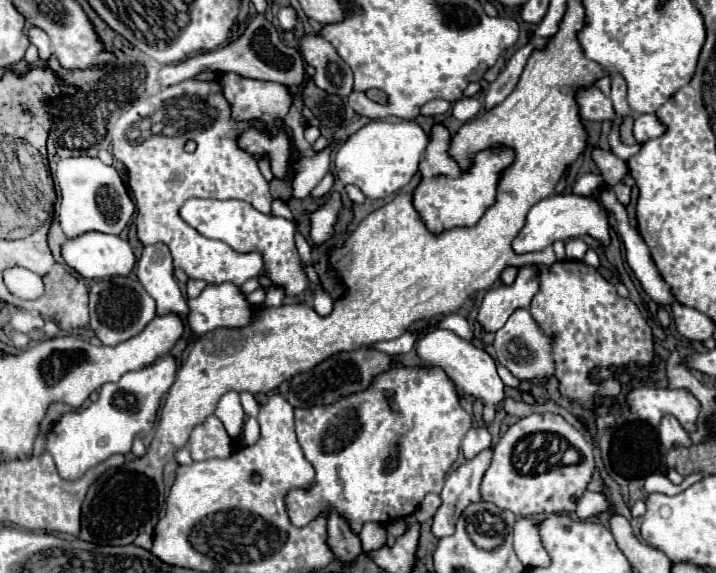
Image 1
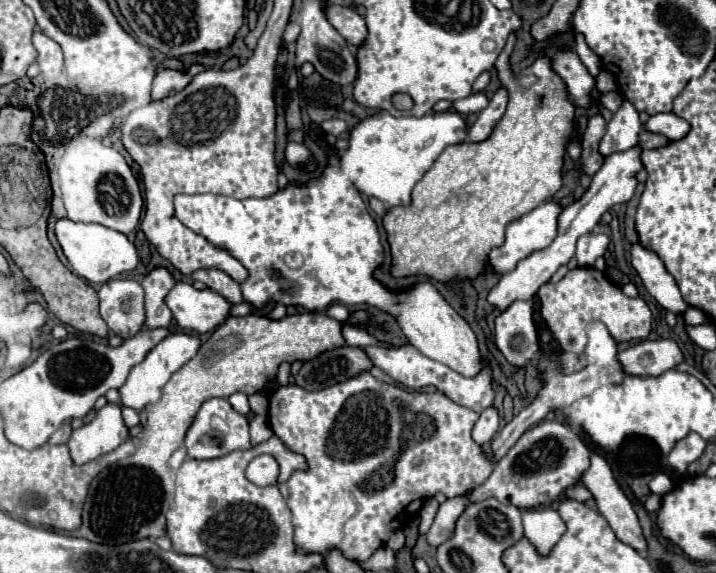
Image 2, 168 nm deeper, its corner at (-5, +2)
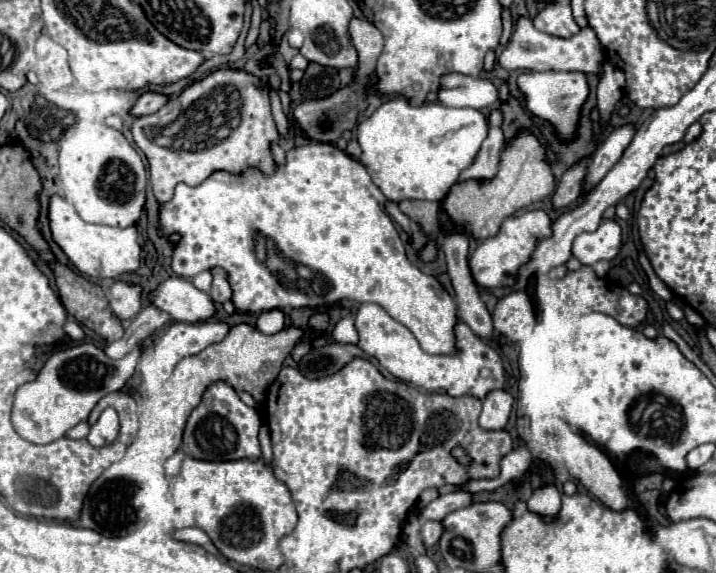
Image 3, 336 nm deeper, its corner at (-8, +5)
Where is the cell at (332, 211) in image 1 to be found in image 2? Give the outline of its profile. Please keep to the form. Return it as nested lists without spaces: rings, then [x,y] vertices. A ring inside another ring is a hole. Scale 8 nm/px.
[[[329,158],[329,164],[321,178],[309,180],[307,186],[287,186],[269,198],[247,198],[235,200],[217,194],[195,194],[175,196],[175,216],[193,232],[205,236],[211,244],[229,250],[249,272],[247,280],[241,284],[243,298],[255,308],[261,308],[269,300],[279,304],[303,306],[311,312],[323,312],[331,304],[369,304],[397,318],[401,330],[409,342],[427,358],[455,368],[461,376],[475,376],[479,372],[479,346],[471,326],[445,302],[437,288],[429,282],[419,282],[415,288],[403,294],[387,292],[377,280],[373,280],[373,270],[383,260],[383,246],[379,230],[367,212],[359,190],[341,172],[339,162]]]

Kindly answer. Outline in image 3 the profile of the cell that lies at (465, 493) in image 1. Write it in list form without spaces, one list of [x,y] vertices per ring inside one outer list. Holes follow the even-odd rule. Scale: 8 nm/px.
[[[426,521],[420,529],[420,537],[422,537],[422,543],[424,547],[432,547],[438,543],[442,535],[442,523],[440,521]]]

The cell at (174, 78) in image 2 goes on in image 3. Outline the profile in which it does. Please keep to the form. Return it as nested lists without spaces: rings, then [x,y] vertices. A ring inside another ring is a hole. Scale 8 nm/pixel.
[[[146,91],[146,93],[142,93],[142,95],[138,97],[138,101],[132,105],[130,115],[134,115],[134,117],[152,115],[152,113],[156,113],[166,101],[168,101],[168,97],[164,97],[164,95],[160,95],[160,93]]]

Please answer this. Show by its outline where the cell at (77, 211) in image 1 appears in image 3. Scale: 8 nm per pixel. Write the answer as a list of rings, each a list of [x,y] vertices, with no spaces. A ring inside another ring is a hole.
[[[104,123],[74,125],[64,131],[58,145],[58,175],[64,197],[86,223],[128,227],[140,219],[146,203],[146,167],[122,131]]]

